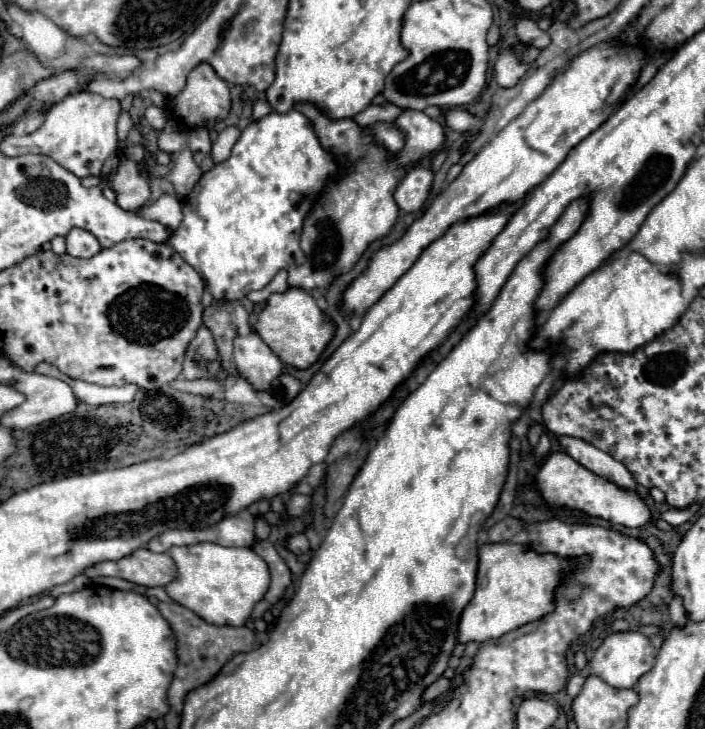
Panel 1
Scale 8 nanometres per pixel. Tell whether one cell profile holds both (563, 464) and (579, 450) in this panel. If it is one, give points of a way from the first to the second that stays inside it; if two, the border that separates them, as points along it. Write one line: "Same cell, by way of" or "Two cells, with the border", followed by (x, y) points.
Two cells, with the border (560, 449), (569, 454), (581, 466), (593, 472), (593, 474), (597, 474), (597, 476), (616, 484), (619, 488), (637, 493)

